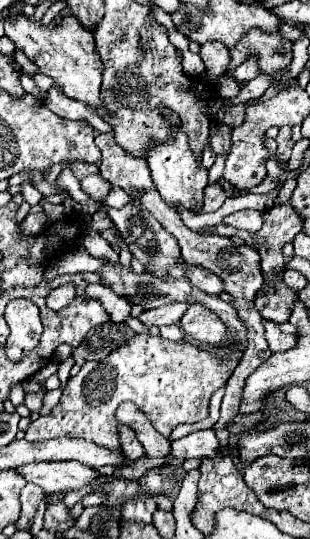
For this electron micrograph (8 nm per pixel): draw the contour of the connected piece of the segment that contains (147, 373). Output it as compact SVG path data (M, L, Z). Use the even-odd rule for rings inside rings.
M137 334L129 344L117 348L107 360L85 362L77 376L63 386L59 404L47 414L33 420L25 438L41 442L51 438L83 438L119 450L119 420L115 416L121 402L133 402L165 438L177 424L201 422L209 416L209 400L213 392L223 388L241 360L241 352L231 356L215 356L187 342L171 342L161 336Z

